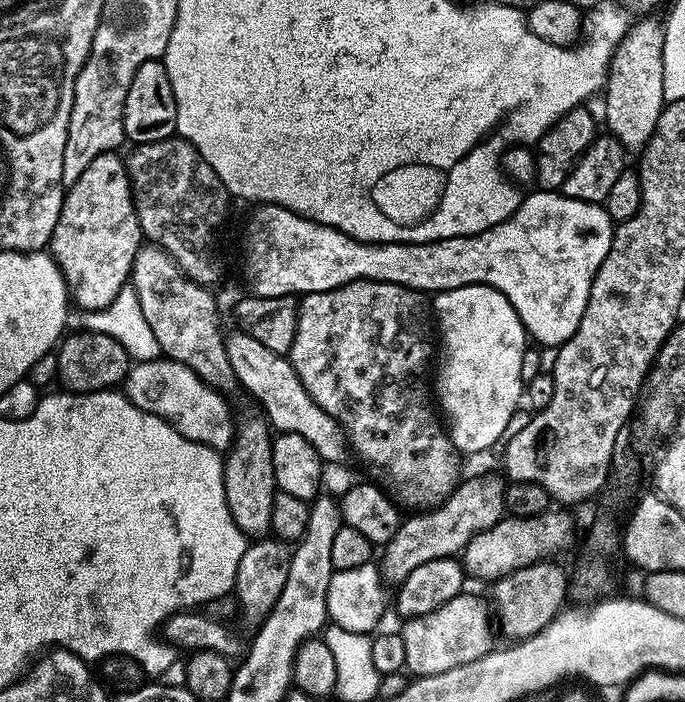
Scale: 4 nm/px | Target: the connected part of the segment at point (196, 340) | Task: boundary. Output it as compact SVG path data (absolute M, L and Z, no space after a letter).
M141 246L132 263L130 287L138 294L146 323L154 330L154 338L158 338L160 351L167 359L182 362L221 394L237 390L234 368L224 345L226 336L220 333L216 300L205 285L188 279L163 248Z

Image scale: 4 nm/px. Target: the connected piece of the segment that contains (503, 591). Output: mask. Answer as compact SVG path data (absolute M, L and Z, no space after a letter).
M556 562L531 564L522 570L513 570L509 576L495 581L493 588L496 589L492 596L496 599L494 612L498 617L498 628L506 635L513 636L513 641L519 642L538 634L565 607L564 596L566 600L570 592L570 576L567 571L564 573L558 565L552 563Z

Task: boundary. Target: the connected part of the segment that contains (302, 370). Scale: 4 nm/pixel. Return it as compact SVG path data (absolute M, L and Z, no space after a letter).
M355 280L349 284L338 286L334 290L307 293L299 301L296 310L296 333L292 343L290 361L302 382L302 386L305 387L312 401L322 411L325 411L330 418L337 421L347 439L347 443L350 445L351 451L355 454L357 452L376 471L377 477L375 476L375 479L380 487L404 510L407 510L407 508L412 508L408 510L431 510L437 508L456 489L456 485L462 476L462 473L460 473L461 453L457 452L456 447L452 445L452 437L448 435L445 425L434 407L434 396L430 391L429 377L428 380L424 377L428 372L428 359L432 356L432 344L434 348L433 332L434 328L430 323L430 304L426 299L425 293L415 292L412 288L398 286L390 282L382 282L381 280Z

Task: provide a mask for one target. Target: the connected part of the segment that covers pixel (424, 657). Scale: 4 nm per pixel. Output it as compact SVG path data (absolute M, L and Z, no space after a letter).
M468 595L455 596L430 614L403 621L402 635L406 646L404 667L413 677L442 674L446 670L454 670L454 666L474 662L493 651L494 620L490 615L489 605L487 608L478 597Z

